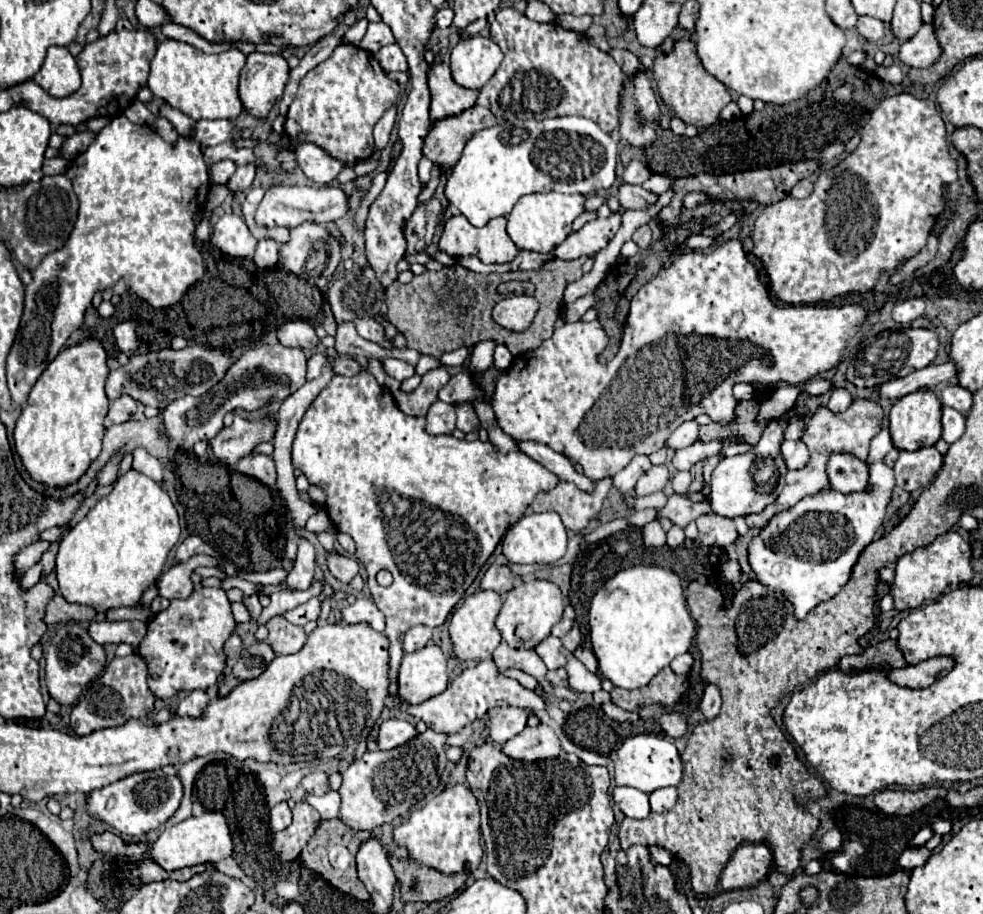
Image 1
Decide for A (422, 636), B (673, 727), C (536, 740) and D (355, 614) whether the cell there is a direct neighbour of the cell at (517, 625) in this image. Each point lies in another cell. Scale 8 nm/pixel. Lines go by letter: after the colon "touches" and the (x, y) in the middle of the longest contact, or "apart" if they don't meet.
A: apart
B: apart
C: apart
D: apart

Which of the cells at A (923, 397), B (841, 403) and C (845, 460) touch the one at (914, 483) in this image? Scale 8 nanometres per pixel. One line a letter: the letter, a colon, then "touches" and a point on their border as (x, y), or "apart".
A: touches (917, 449)
B: apart
C: apart

